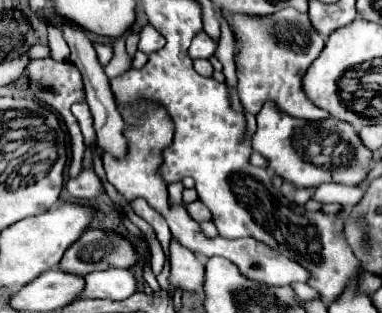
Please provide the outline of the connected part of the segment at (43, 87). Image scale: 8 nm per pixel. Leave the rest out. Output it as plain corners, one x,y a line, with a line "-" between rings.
51,58
45,60
31,60
27,64
27,78
29,78
29,88
31,88
31,96
41,102
51,106
53,110
57,110
71,134
71,164
69,164
69,178
79,176
81,168
83,168
83,156
85,156
85,146
83,146
83,136
79,130
79,122
77,118
71,114
71,104
75,102
83,102
85,100
85,88
83,88
83,80
79,70
75,68
75,64
71,62
55,62

